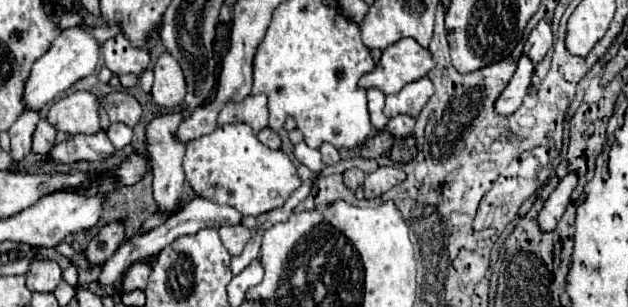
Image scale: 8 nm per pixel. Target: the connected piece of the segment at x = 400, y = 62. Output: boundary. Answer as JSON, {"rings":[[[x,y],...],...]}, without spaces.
{"rings":[[[402,38],[382,52],[380,64],[360,78],[360,86],[398,94],[406,84],[424,78],[434,66],[430,50],[422,48],[414,38]]]}

